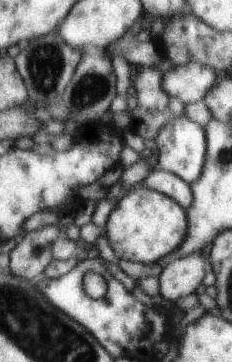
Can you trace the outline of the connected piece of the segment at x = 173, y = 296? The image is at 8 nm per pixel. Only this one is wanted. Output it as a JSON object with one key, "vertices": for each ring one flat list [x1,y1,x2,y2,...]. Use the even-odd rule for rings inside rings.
{"vertices":[[199,253,189,254,165,263,159,275,157,291,165,301,175,302,179,297,194,293,205,273,205,261]]}

